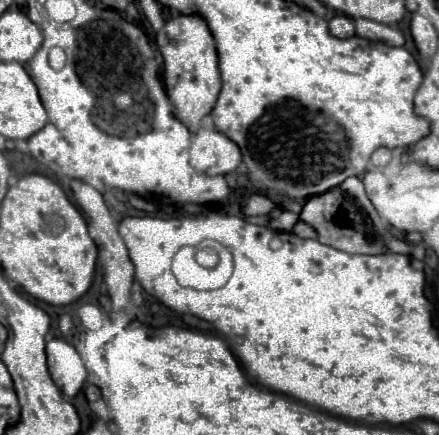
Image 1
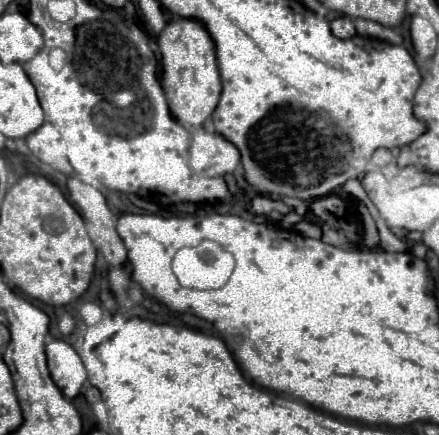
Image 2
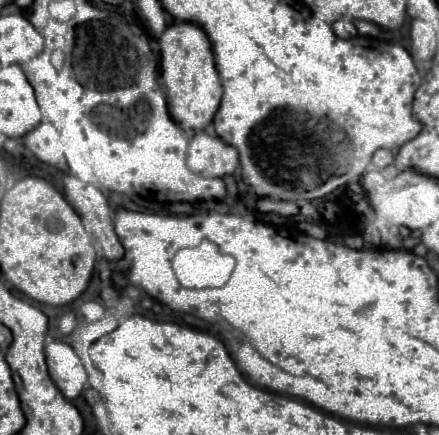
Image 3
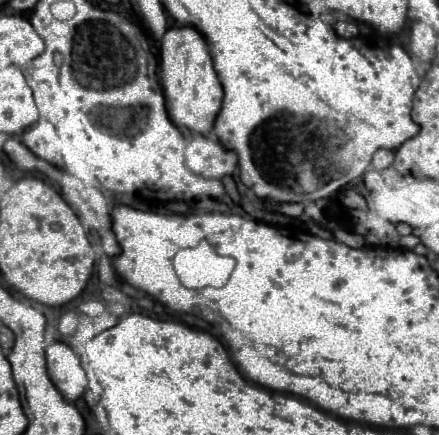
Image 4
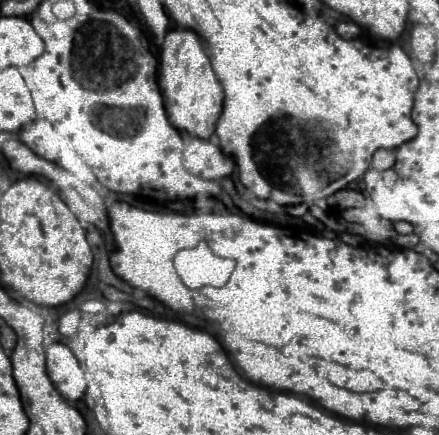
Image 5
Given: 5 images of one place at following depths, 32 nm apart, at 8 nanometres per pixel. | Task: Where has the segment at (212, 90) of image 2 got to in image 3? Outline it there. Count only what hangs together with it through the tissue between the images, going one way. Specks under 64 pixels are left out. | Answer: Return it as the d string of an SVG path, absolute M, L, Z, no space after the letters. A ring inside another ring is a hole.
M174 22L160 36L162 52L162 86L172 120L184 128L204 130L218 110L222 98L222 84L214 64L212 44L206 32L194 22Z

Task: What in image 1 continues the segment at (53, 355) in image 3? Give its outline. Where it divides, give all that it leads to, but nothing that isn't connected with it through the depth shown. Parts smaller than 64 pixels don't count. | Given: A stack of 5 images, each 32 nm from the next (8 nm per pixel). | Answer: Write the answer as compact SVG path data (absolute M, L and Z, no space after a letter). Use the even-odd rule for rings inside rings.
M52 338L46 344L46 354L48 354L48 372L54 384L66 396L70 398L76 396L86 382L86 366L78 356L76 348L62 338Z

